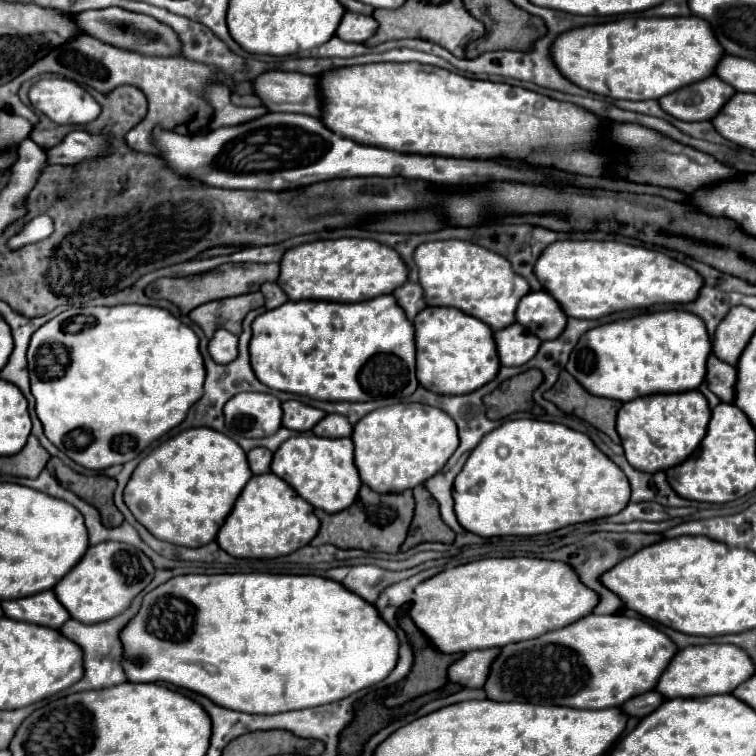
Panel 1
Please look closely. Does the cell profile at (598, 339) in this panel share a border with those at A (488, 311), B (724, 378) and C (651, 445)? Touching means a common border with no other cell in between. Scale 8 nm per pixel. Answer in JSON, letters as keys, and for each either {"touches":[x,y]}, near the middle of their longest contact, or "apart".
{"A":"apart","B":{"touches":[705,367]},"C":{"touches":[660,392]}}

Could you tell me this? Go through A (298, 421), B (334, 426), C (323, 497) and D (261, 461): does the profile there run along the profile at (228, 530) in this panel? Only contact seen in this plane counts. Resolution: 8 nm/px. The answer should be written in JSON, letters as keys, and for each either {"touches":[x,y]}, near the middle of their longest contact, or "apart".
{"A":"apart","B":"apart","C":{"touches":[293,488]},"D":{"touches":[262,473]}}

